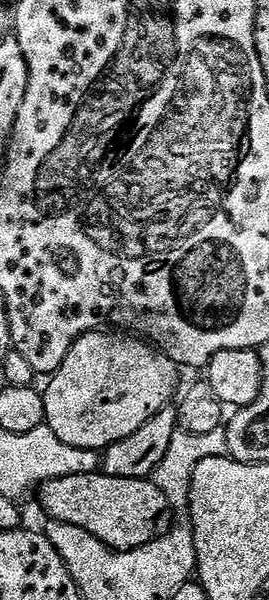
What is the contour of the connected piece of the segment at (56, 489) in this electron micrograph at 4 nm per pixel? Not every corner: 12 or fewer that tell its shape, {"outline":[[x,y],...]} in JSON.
{"outline":[[102,473],[42,484],[56,523],[132,551],[171,530],[150,478]]}

